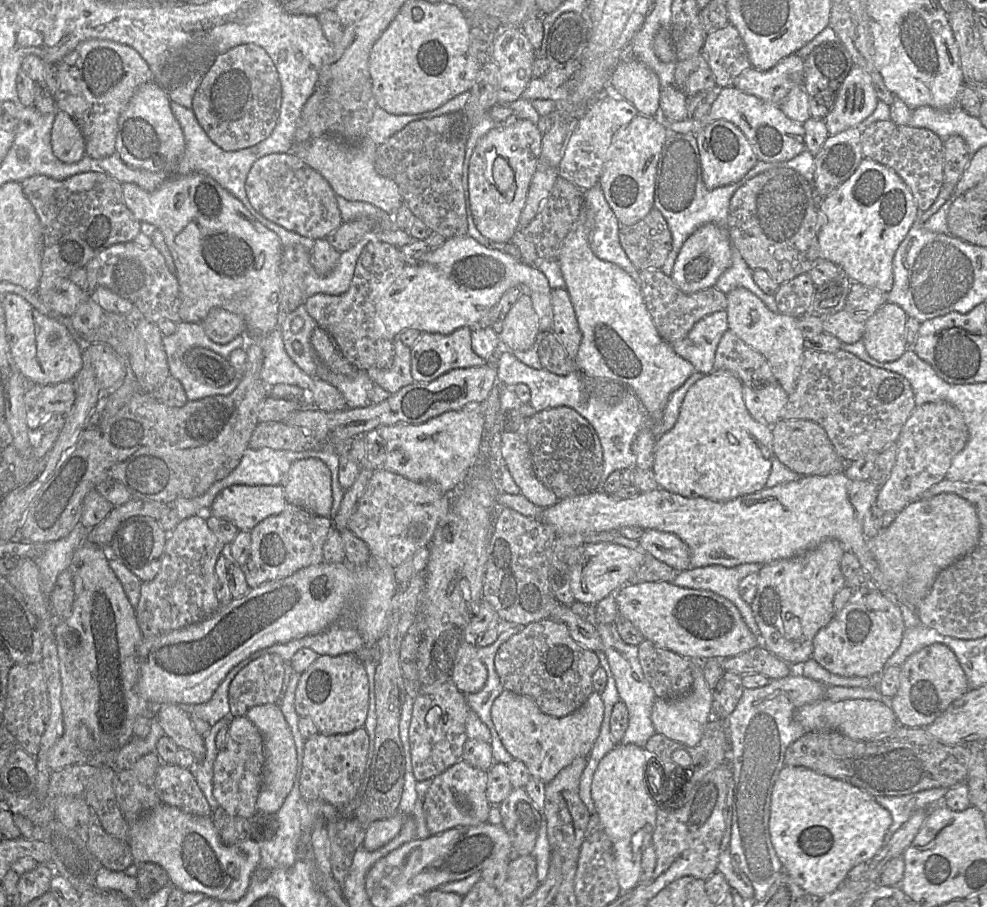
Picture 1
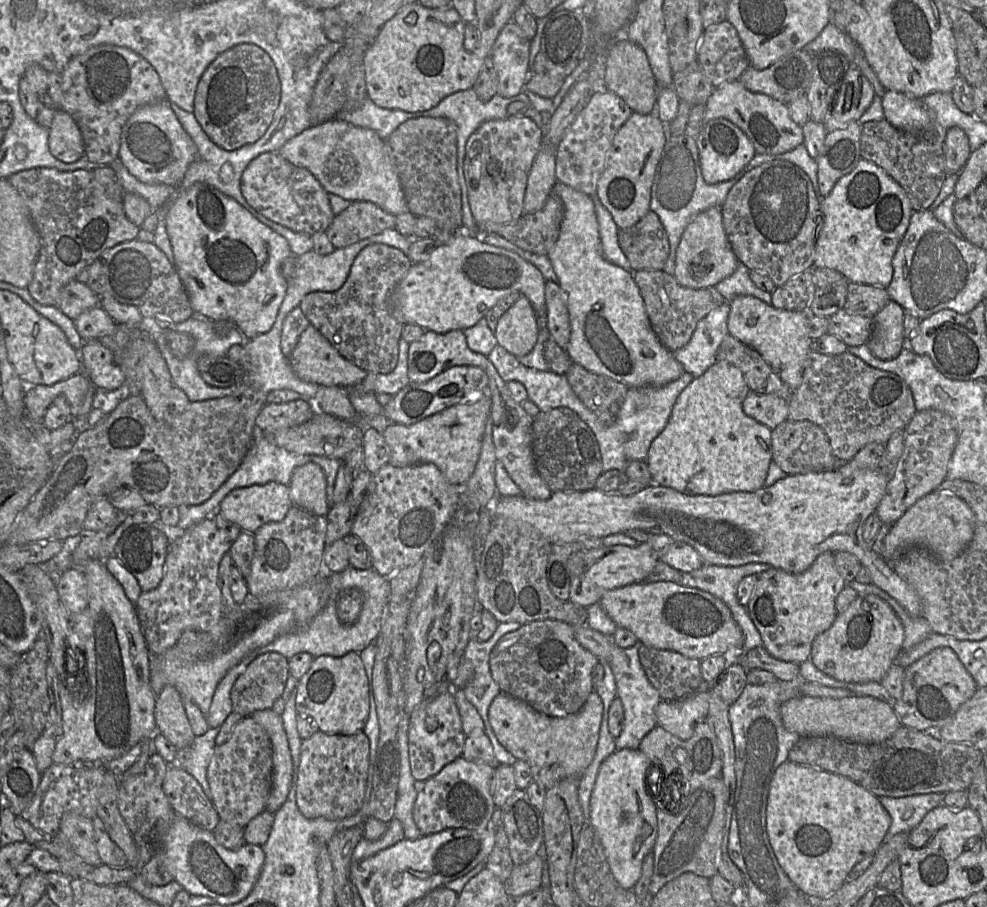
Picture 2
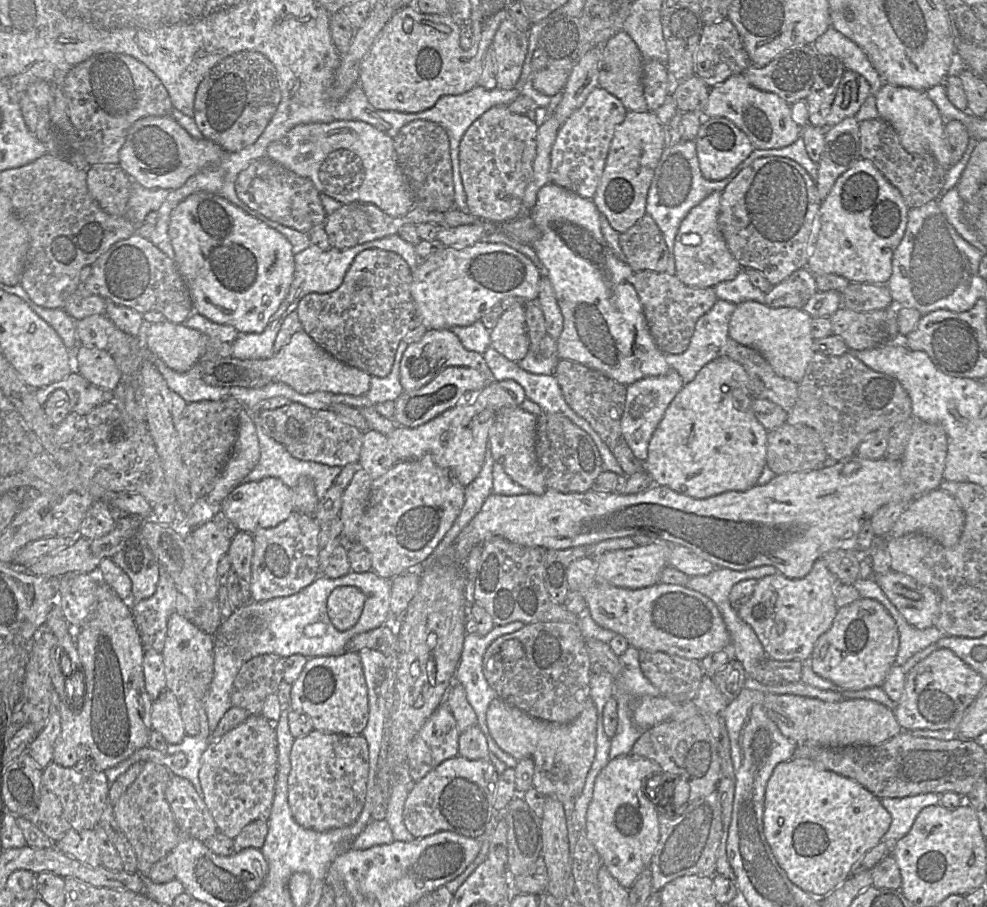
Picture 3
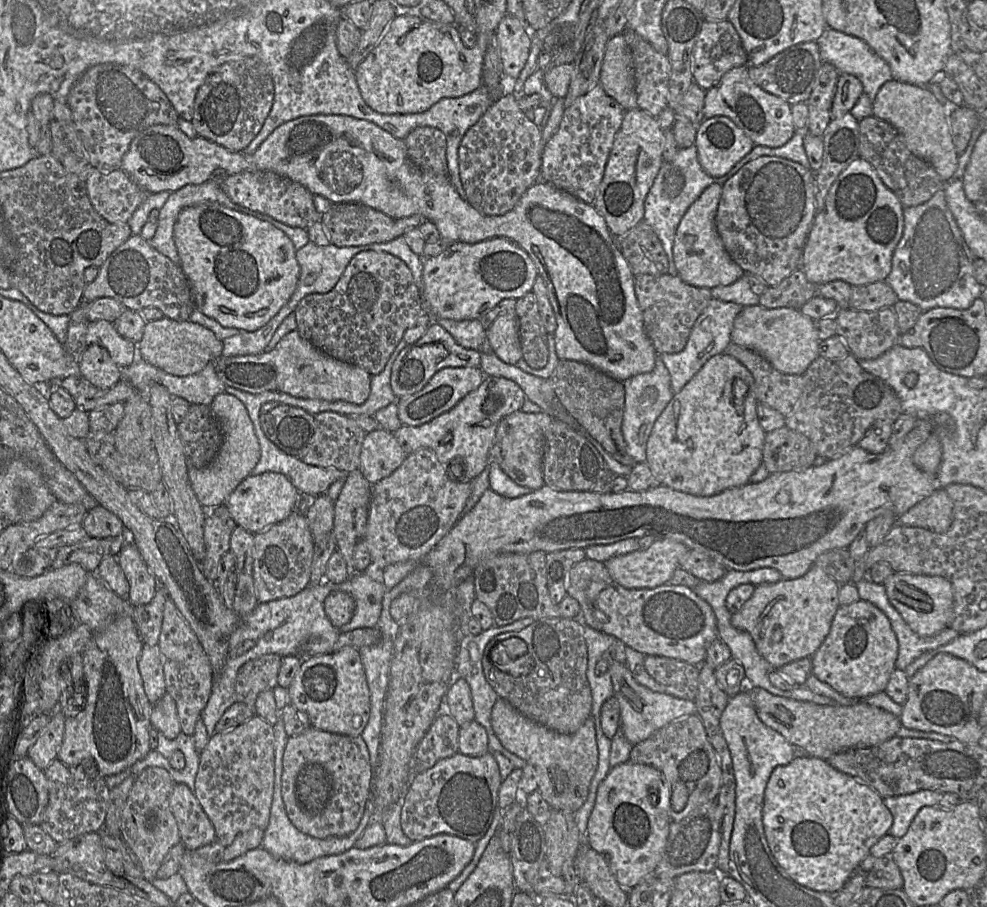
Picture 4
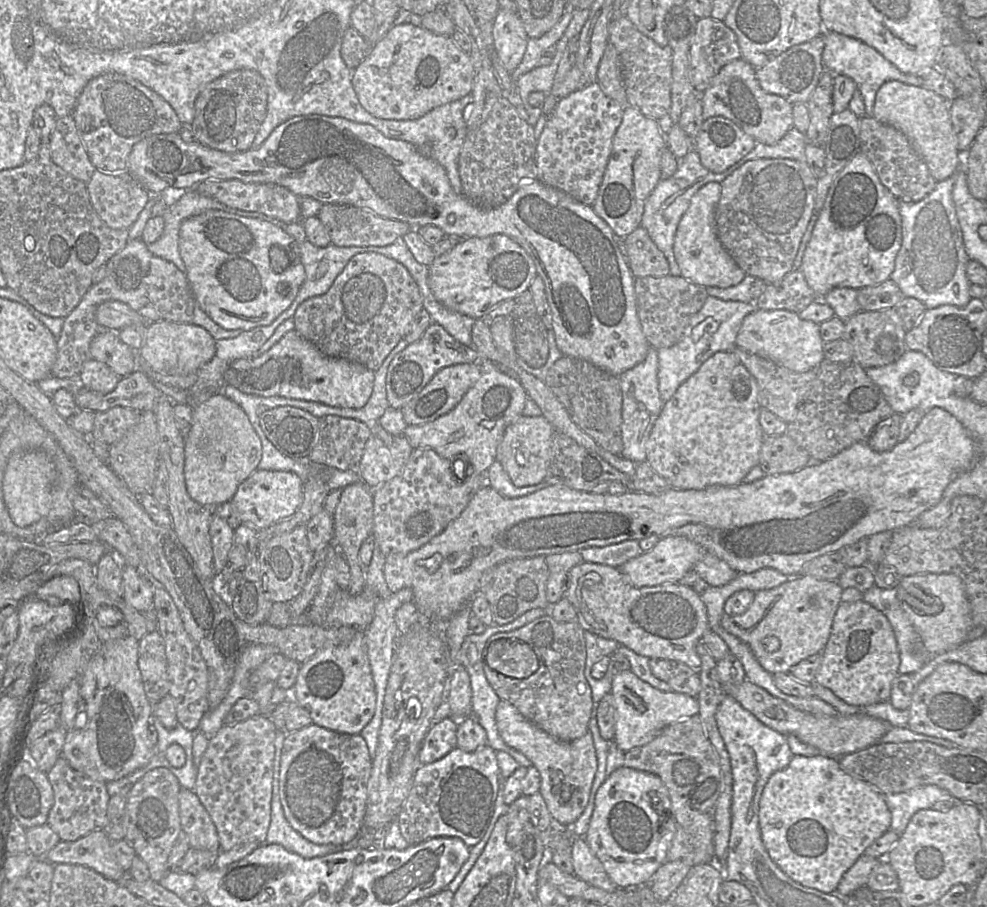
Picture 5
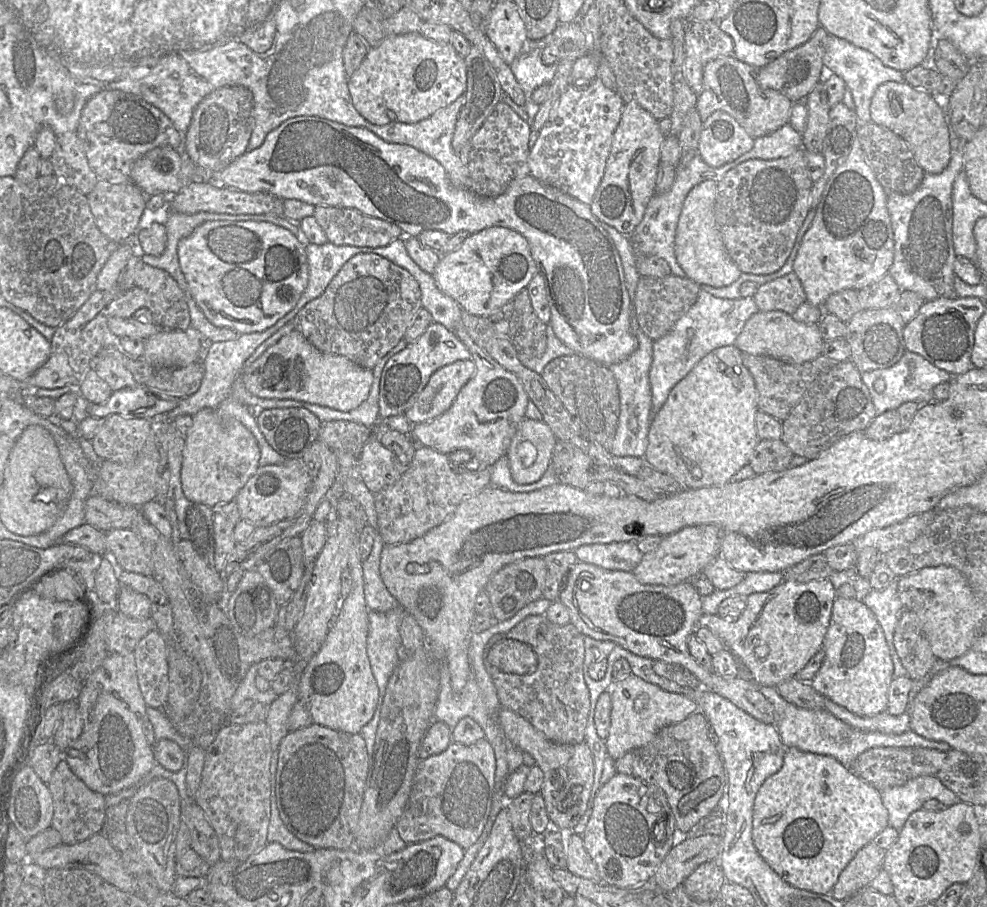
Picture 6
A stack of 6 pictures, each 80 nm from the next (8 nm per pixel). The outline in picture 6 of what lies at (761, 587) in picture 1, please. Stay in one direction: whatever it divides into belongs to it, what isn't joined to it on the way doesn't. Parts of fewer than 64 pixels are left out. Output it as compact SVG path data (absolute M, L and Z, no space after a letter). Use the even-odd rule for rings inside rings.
M828 578L807 583L784 581L767 592L747 596L745 609L737 619L728 621L718 615L703 613L699 619L699 626L708 628L722 641L725 649L733 654L739 665L751 674L754 683L758 686L776 687L782 681L796 677L796 674L821 649L836 597L837 590Z

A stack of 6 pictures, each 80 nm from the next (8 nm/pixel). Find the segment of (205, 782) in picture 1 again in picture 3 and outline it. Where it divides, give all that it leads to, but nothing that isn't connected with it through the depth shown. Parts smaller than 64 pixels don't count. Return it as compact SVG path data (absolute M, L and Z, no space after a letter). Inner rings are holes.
M185 735L178 744L168 744L166 753L170 756L183 752L187 757L185 767L170 768L172 775L189 780L198 794L202 797L202 788L199 779L199 772L203 764L203 754L210 744L210 739L201 735Z

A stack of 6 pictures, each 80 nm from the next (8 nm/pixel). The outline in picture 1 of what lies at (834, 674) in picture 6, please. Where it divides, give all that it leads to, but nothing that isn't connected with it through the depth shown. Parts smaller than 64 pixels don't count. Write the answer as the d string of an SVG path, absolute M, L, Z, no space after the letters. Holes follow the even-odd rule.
M871 584L859 587L853 589L844 608L815 635L812 659L832 674L875 677L877 683L877 676L900 646L904 631L903 616L895 601Z

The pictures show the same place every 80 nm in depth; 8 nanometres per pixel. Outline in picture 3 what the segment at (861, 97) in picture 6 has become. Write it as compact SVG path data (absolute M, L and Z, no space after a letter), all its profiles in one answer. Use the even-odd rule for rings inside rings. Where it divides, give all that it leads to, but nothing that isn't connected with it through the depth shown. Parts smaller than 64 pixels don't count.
M830 25L812 46L818 55L834 56L842 61L846 70L863 76L870 85L871 94L876 95L882 87L884 82L865 52L833 26Z

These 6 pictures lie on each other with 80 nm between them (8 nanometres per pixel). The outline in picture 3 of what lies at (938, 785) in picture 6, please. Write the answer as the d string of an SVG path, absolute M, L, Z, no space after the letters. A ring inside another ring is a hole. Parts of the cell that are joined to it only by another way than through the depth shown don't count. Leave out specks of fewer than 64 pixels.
M925 793L903 798L880 799L892 816L891 825L883 840L895 843L904 837L911 830L920 811L927 806L938 804L940 796L937 793Z

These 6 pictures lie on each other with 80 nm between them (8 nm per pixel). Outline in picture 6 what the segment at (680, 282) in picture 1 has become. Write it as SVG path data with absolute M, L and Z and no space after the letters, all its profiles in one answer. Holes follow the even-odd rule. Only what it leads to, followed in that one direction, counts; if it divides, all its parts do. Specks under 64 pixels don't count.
M713 180L699 183L688 193L676 229L675 255L687 278L699 285L720 288L731 285L742 272L726 251L716 225L716 193L717 182Z

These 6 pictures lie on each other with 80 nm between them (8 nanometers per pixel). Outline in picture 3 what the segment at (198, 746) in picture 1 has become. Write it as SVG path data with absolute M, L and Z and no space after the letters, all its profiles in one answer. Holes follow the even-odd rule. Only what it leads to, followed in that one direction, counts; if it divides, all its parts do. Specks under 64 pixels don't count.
M169 689L152 702L151 725L168 744L178 744L186 735L178 700Z

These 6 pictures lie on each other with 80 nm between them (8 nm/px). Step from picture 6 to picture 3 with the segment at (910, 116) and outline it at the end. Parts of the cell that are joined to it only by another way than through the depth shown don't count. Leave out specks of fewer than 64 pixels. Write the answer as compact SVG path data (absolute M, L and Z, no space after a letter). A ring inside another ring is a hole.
M883 83L875 97L878 118L893 127L906 151L911 154L931 155L946 170L952 166L949 143L945 135L946 121L942 119L926 91Z

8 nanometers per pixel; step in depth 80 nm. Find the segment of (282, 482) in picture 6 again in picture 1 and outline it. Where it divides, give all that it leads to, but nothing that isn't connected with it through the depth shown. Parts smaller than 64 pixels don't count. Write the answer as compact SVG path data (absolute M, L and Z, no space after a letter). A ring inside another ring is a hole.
M232 485L217 494L207 514L230 521L238 530L250 532L265 518L280 514L286 505L281 485Z

